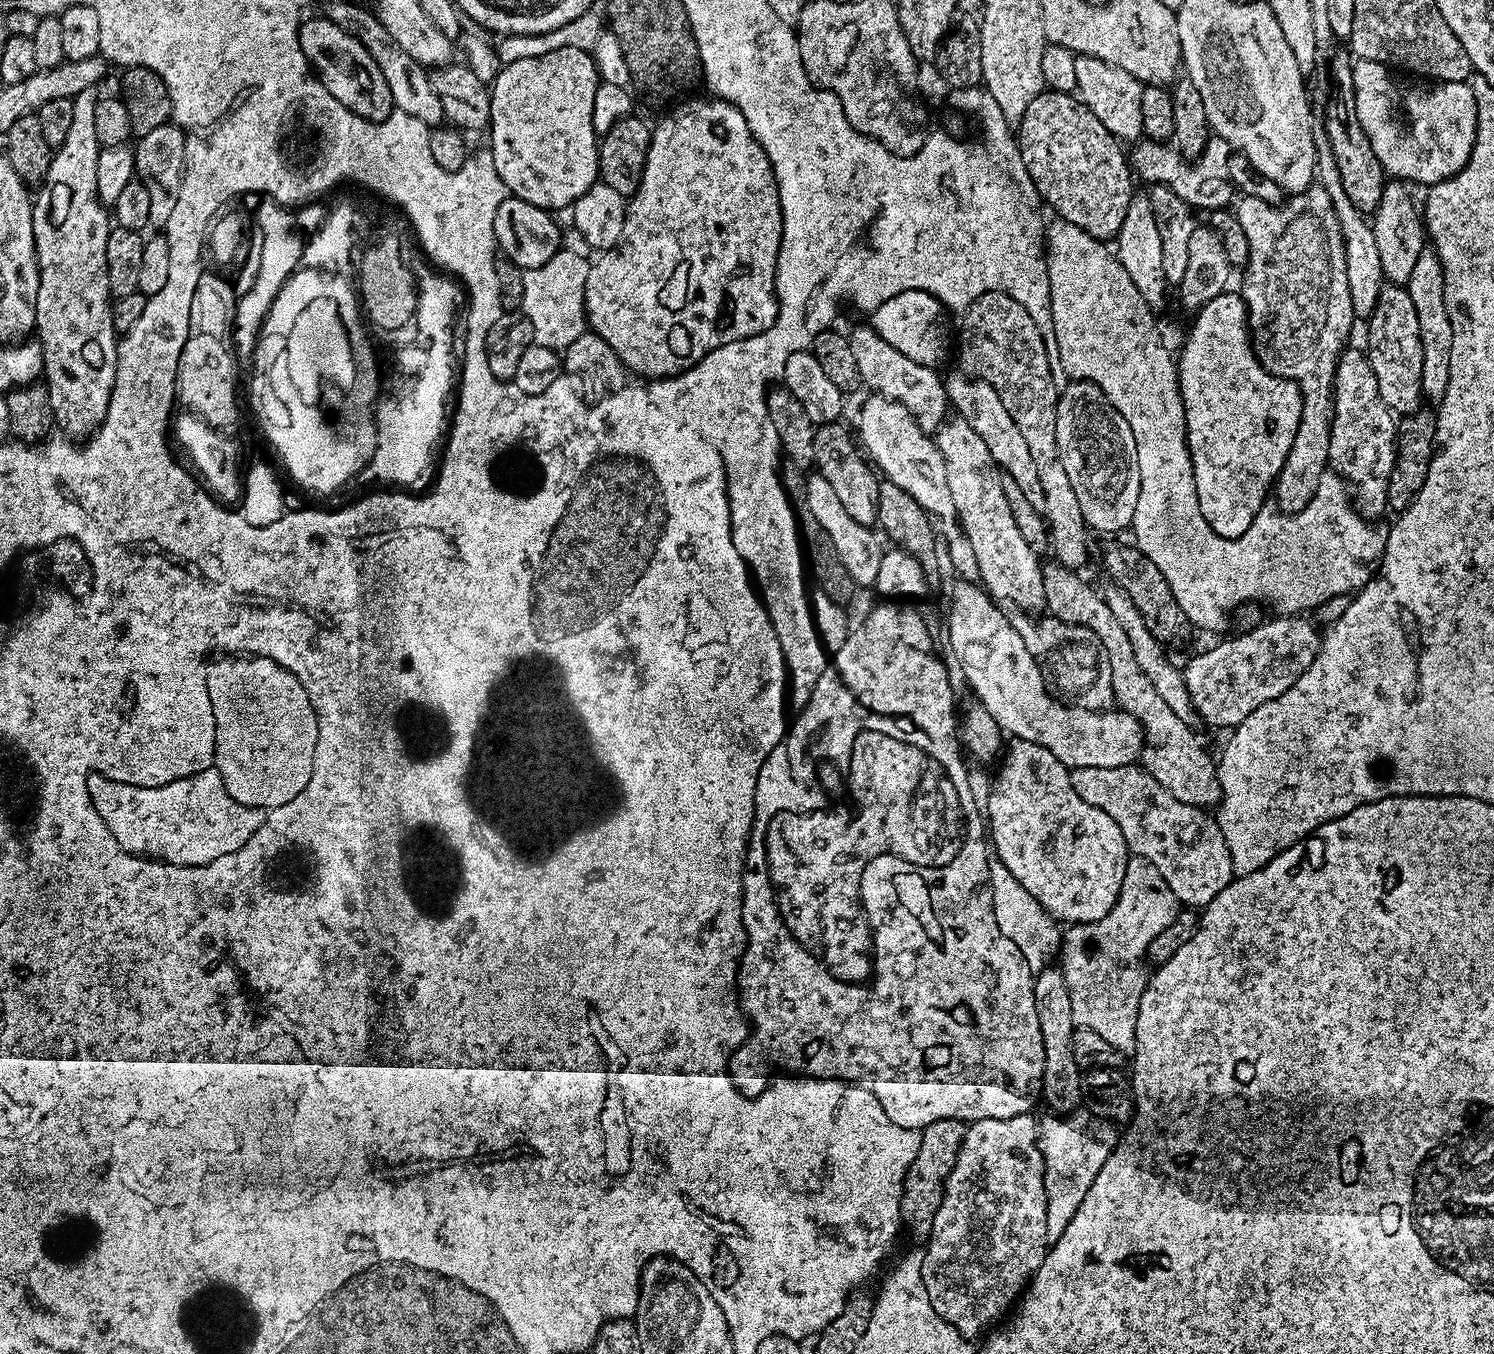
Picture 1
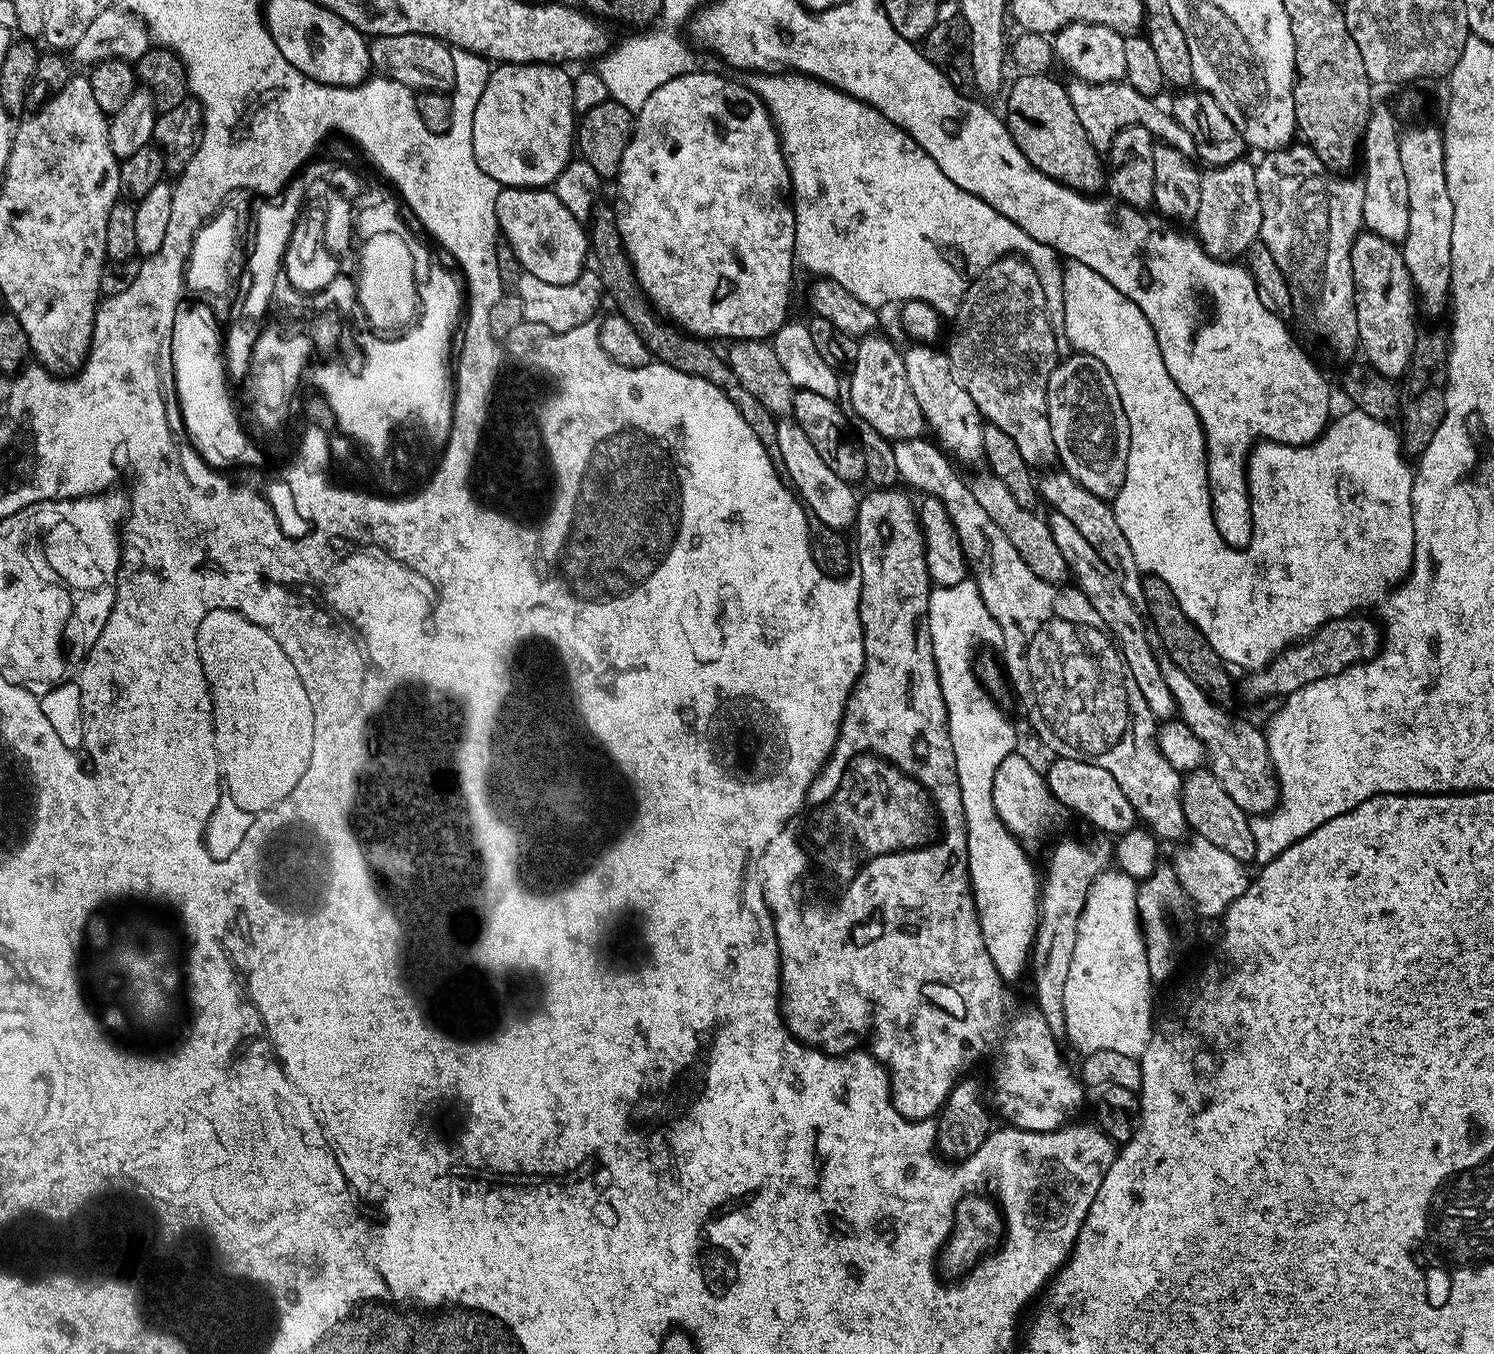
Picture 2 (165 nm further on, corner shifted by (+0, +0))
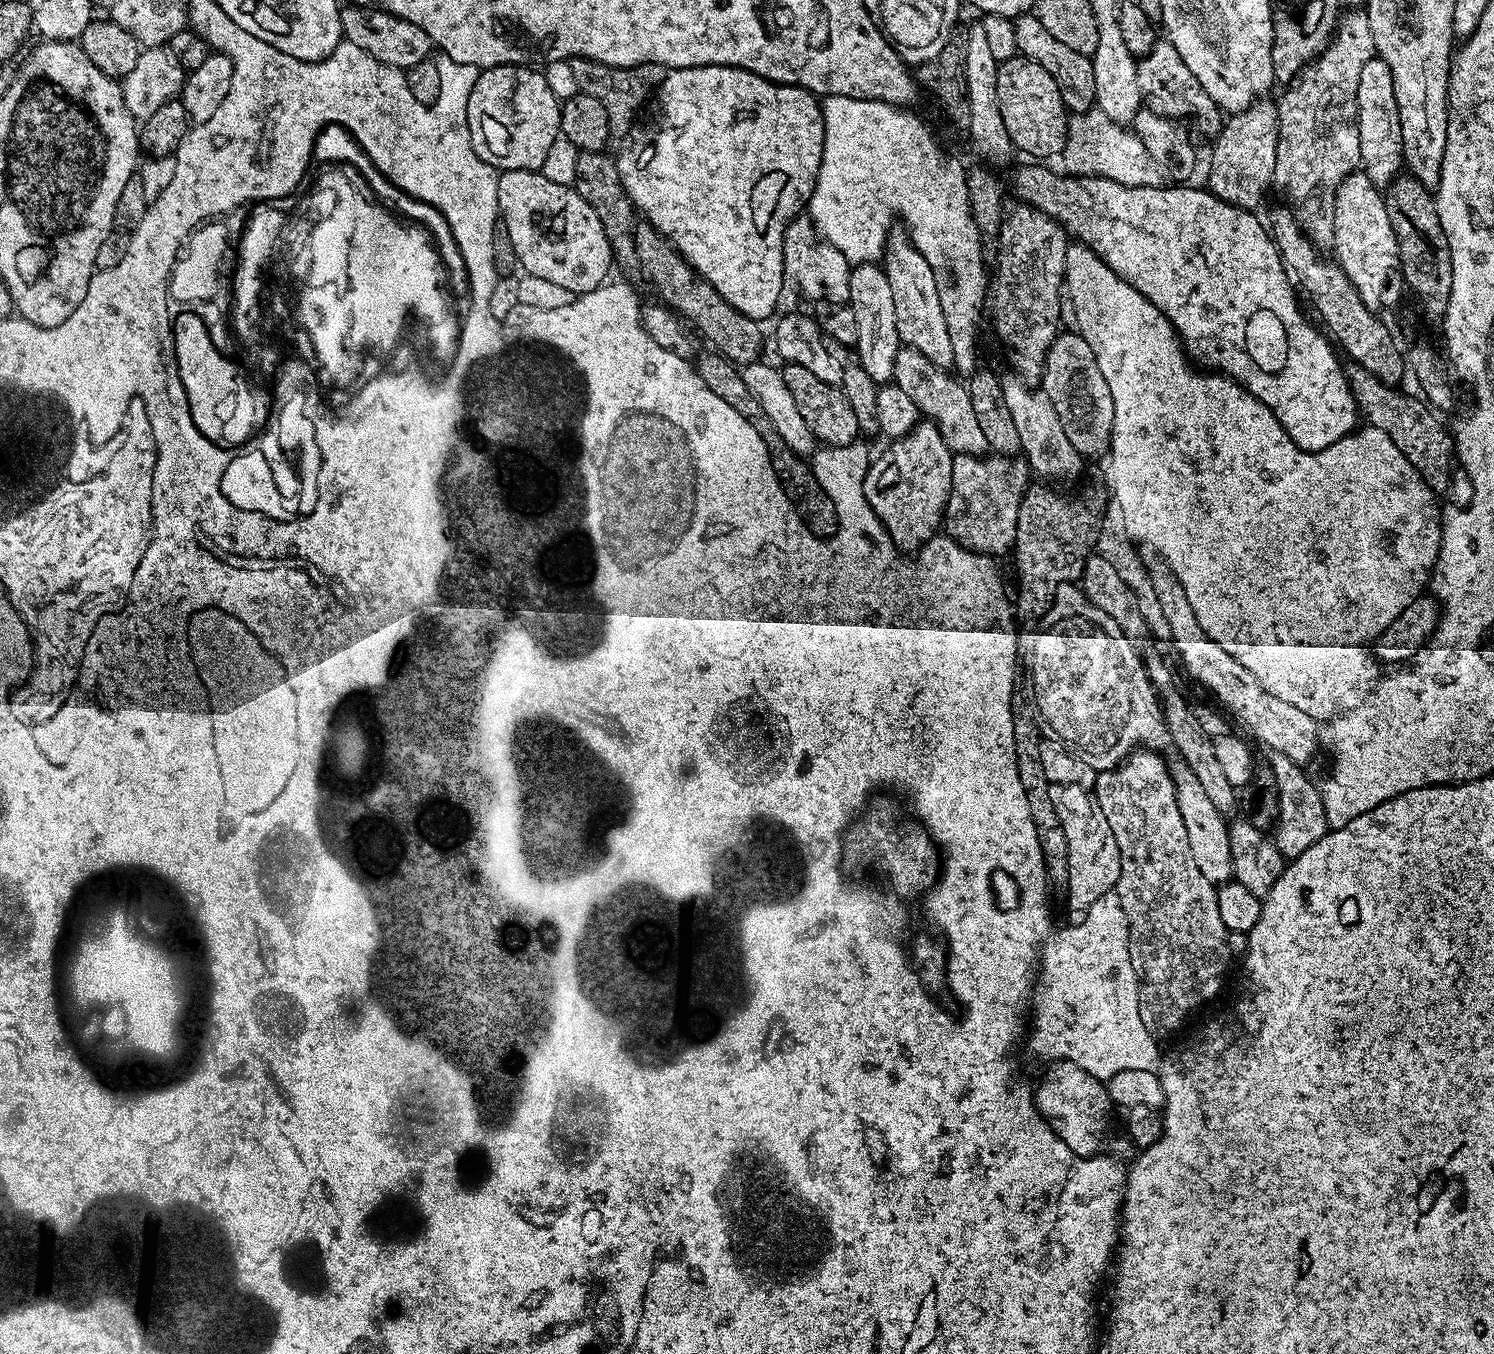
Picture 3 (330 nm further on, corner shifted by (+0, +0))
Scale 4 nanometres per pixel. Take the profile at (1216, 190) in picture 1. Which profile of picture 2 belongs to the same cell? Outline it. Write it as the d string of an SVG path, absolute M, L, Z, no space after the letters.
M1069 79L1066 87L1068 97L1074 106L1074 114L1078 114L1078 122L1082 122L1082 130L1086 130L1086 138L1093 144L1096 151L1104 154L1112 145L1112 139L1121 128L1130 124L1141 124L1152 132L1157 141L1174 146L1184 156L1196 156L1194 138L1176 119L1171 111L1156 108L1155 99L1138 94L1138 90L1131 88L1127 82L1113 82L1110 84L1091 84L1085 80Z

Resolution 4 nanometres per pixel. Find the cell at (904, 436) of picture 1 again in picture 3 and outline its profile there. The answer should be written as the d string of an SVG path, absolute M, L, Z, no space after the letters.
M861 261L849 271L846 287L846 298L854 311L854 322L857 323L858 342L854 349L866 373L872 376L875 383L887 383L891 379L897 352L902 346L894 321L894 298L891 297L889 280L877 263Z

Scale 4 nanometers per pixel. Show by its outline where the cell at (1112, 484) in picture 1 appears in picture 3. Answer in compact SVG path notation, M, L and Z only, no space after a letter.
M1061 331L1057 335L1046 354L1042 390L1058 414L1058 422L1062 422L1066 438L1070 438L1070 446L1074 446L1080 456L1103 457L1111 449L1114 406L1110 386L1106 386L1106 378L1102 378L1102 370L1098 370L1098 358L1094 358L1094 350L1090 350L1079 332Z

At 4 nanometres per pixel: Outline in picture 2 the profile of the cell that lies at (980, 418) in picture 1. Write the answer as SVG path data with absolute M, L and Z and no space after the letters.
M1049 511L1046 519L1050 526L1050 534L1054 534L1054 542L1058 546L1058 550L1062 550L1062 558L1066 558L1066 566L1075 587L1079 588L1082 594L1086 594L1090 606L1094 606L1094 610L1098 610L1102 622L1106 622L1113 640L1119 644L1120 652L1126 658L1126 666L1130 666L1130 674L1134 674L1134 682L1138 682L1138 690L1142 690L1142 698L1146 698L1146 706L1150 706L1157 721L1173 719L1177 715L1174 694L1170 694L1170 686L1166 686L1166 682L1162 678L1160 656L1157 649L1154 644L1154 649L1152 649L1152 644L1148 641L1150 628L1146 623L1146 616L1141 605L1135 604L1126 595L1126 590L1122 590L1122 582L1118 582L1116 571L1110 566L1106 566L1106 562L1102 562L1098 550L1094 550L1094 546L1090 546L1090 542L1086 542L1086 538L1082 538L1082 533L1063 514Z

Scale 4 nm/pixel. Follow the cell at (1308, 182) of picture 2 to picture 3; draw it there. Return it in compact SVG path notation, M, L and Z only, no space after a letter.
M1345 11L1341 15L1336 31L1328 47L1307 64L1304 71L1296 77L1294 83L1284 92L1284 97L1276 104L1278 114L1278 146L1274 158L1273 185L1285 196L1287 207L1300 224L1304 235L1317 246L1328 246L1332 243L1332 223L1334 222L1334 198L1338 186L1345 178L1353 175L1361 167L1360 143L1356 115L1356 95L1358 94L1358 74L1362 66L1376 56L1374 34L1370 34L1370 22L1367 11Z

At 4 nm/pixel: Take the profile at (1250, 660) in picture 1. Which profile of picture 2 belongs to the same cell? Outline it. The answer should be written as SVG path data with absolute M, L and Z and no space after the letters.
M1353 614L1331 620L1291 648L1285 648L1268 667L1249 675L1252 676L1248 680L1249 694L1256 700L1264 700L1267 696L1283 698L1294 690L1302 690L1302 686L1310 686L1310 682L1337 676L1350 666L1373 660L1382 647L1382 628L1375 619L1367 620L1366 617L1364 614Z

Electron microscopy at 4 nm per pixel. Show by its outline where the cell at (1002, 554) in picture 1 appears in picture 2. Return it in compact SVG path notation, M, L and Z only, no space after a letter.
M919 342L913 343L912 348L903 349L906 368L906 379L910 382L910 389L914 392L924 423L930 429L936 444L948 454L953 461L964 464L976 464L985 459L983 450L983 430L986 421L981 416L974 398L958 386L954 379L954 370L950 370L950 358L947 351L936 349Z

